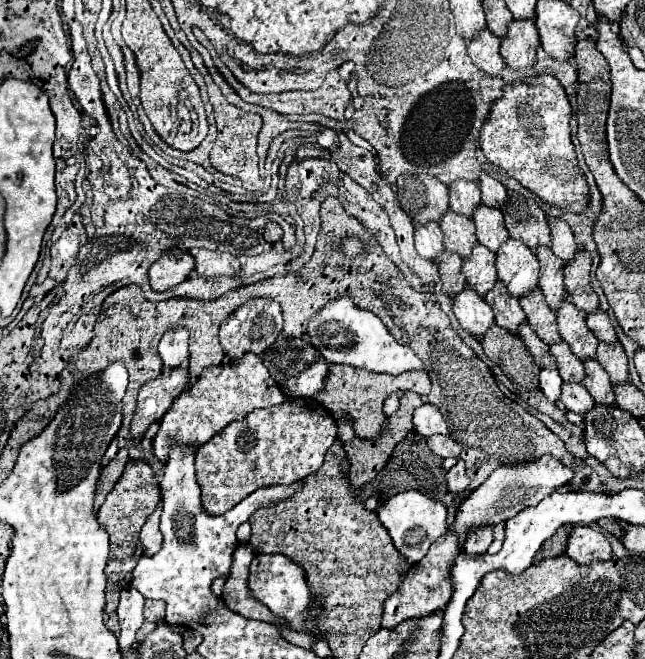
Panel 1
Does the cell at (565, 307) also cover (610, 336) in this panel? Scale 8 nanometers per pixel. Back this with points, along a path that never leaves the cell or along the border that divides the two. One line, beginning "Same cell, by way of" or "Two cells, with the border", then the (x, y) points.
Two cells, with the border (585, 315), (587, 325), (590, 327), (590, 330), (592, 330), (592, 332), (596, 335), (596, 338), (598, 338), (599, 341)

